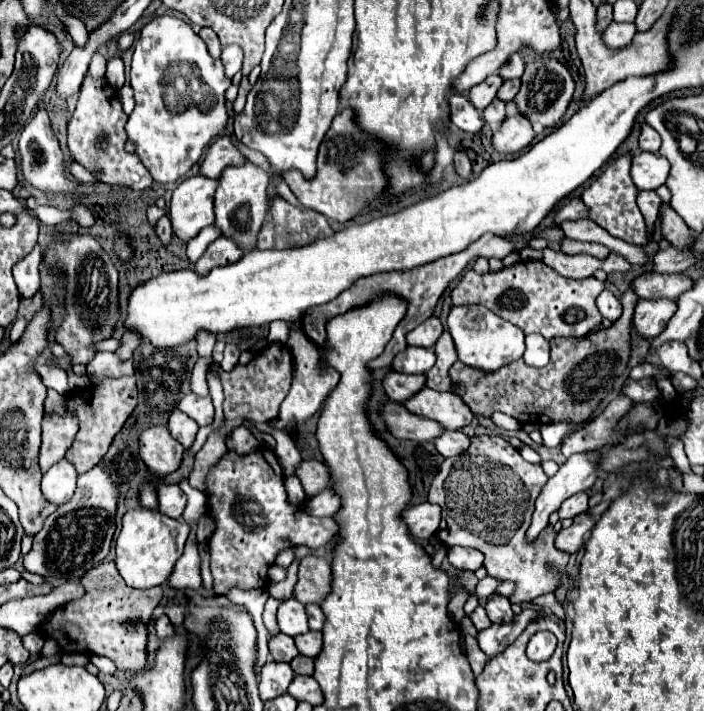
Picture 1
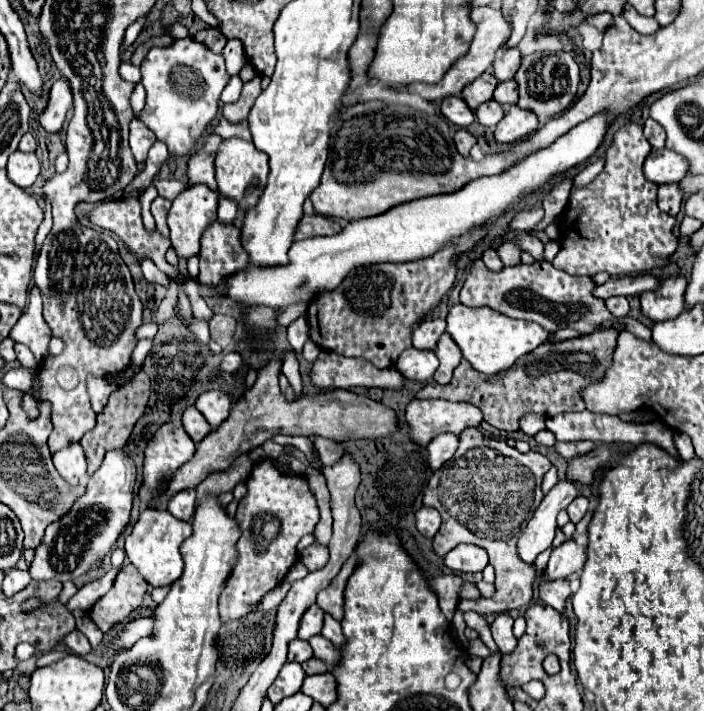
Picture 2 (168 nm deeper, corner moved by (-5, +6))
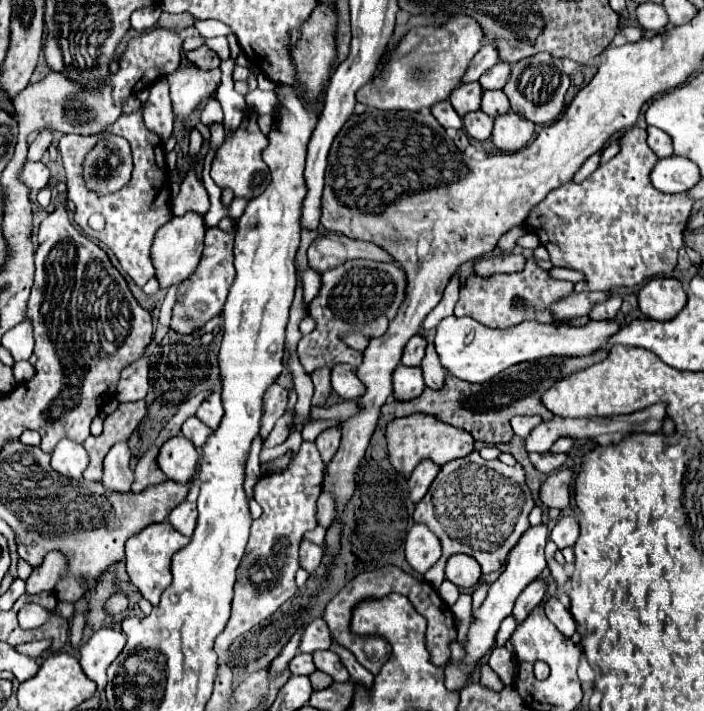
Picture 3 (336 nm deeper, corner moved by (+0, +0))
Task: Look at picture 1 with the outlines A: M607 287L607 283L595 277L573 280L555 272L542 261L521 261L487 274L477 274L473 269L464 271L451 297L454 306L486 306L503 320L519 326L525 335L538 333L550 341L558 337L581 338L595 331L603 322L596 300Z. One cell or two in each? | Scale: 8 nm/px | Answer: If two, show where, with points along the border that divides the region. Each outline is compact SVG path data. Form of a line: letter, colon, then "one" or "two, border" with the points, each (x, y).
A: one

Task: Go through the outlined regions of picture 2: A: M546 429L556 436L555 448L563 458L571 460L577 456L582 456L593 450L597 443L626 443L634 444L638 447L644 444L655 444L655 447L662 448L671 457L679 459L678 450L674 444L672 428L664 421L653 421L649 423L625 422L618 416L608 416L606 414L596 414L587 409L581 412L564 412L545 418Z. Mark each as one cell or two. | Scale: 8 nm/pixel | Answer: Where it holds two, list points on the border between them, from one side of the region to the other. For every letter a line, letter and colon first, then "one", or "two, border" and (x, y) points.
A: two, border (557, 441), (590, 439), (596, 443)

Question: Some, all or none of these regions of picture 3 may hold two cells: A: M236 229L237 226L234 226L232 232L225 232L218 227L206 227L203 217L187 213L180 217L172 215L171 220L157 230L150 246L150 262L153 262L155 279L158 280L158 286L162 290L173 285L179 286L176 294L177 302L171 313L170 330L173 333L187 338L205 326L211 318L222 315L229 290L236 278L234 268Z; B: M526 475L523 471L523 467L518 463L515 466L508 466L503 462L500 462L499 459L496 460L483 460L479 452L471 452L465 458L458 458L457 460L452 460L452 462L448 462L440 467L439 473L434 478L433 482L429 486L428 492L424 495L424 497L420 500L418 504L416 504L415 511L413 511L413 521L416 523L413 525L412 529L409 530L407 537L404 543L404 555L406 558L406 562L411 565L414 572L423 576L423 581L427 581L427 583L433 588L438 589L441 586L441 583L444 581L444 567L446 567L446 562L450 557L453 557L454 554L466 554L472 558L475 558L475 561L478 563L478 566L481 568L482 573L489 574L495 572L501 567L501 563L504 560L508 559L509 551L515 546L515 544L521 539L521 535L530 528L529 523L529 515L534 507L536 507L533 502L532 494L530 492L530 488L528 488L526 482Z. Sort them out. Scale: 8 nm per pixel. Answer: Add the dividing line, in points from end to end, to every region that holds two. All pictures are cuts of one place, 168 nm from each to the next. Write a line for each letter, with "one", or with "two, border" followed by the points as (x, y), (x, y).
A: two, border (206, 227), (203, 249), (194, 272), (178, 285)
B: two, border (416, 523), (424, 524), (440, 541), (441, 545), (440, 557), (422, 575)

